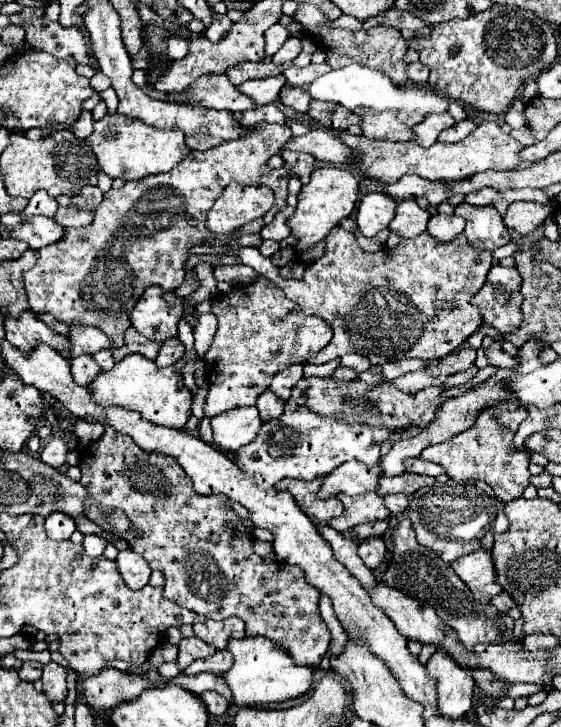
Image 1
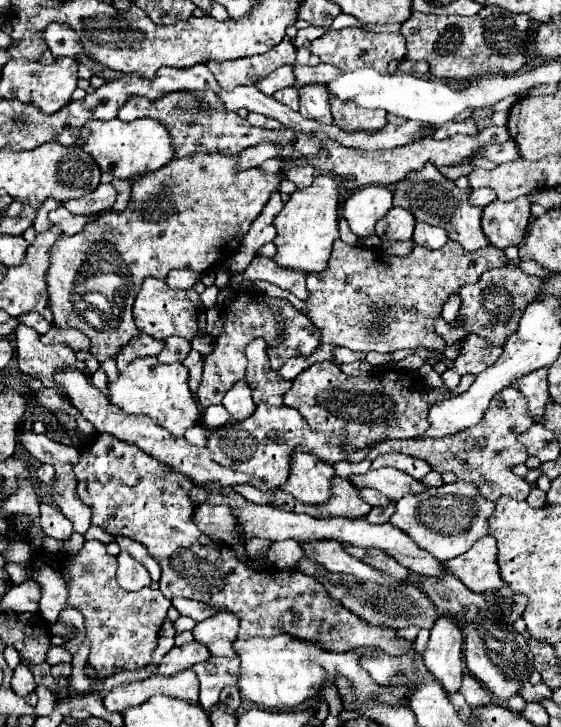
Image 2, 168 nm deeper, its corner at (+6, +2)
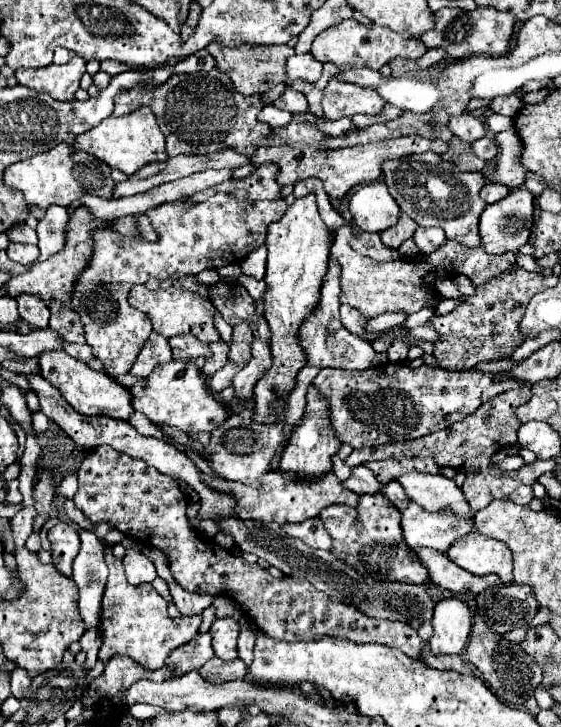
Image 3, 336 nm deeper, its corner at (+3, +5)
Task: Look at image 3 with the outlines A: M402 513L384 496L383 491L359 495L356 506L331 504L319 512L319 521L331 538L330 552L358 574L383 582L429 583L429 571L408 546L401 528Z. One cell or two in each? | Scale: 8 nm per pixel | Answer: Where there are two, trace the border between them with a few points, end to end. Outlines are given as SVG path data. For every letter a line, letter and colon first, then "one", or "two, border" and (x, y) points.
A: one

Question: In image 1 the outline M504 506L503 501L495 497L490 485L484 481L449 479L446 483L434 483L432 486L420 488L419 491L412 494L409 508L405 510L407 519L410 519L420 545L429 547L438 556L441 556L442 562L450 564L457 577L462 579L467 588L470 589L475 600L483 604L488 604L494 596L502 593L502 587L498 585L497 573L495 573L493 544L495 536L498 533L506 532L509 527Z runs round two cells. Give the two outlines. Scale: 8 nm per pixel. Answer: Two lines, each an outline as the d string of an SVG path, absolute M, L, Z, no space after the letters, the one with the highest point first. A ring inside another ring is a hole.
M469 479L424 486L412 494L406 516L410 519L420 545L429 547L441 556L442 562L453 561L479 550L493 550L495 536L509 527L505 504L495 497L490 485Z
M493 550L474 551L456 559L450 567L479 603L488 604L494 596L502 593L495 573Z

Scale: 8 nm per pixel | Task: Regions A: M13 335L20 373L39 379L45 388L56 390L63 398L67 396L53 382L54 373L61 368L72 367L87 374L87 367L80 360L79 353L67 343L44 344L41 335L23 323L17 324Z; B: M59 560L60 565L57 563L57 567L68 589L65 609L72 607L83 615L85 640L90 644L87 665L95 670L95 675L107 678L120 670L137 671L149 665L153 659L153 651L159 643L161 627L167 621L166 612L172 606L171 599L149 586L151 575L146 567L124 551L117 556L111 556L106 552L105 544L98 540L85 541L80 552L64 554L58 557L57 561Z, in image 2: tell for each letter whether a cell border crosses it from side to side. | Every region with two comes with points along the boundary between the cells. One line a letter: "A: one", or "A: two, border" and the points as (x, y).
A: one
B: two, border (117, 556), (115, 579), (123, 588), (137, 590), (143, 586), (148, 586)

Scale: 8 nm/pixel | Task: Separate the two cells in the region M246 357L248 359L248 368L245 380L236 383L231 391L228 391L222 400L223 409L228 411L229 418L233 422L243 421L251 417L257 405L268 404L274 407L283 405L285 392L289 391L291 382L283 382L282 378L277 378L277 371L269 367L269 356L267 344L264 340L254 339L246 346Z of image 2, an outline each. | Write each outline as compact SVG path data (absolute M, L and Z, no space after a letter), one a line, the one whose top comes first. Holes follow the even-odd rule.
M254 339L246 346L245 353L248 359L245 381L250 386L254 404L283 405L283 397L289 391L291 382L277 378L277 371L269 367L267 344L264 340Z
M245 380L236 383L236 386L232 387L231 391L224 395L221 405L223 405L225 411L228 411L229 418L233 422L248 419L257 407L254 404L250 386Z

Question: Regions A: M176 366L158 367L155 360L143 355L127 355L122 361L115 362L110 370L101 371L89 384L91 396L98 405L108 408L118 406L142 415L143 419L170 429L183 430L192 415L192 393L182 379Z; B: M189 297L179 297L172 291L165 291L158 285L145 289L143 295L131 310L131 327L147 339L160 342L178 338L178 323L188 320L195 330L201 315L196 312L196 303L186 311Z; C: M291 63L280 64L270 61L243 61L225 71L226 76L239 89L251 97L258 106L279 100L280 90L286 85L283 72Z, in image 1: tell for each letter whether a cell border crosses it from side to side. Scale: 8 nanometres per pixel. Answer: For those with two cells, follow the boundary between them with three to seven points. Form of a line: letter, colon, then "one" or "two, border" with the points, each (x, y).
A: one
B: one
C: two, border (282, 74), (273, 74), (265, 78), (252, 78), (237, 86)

